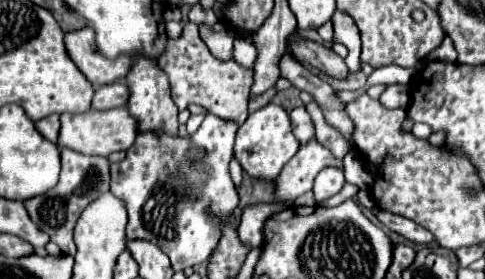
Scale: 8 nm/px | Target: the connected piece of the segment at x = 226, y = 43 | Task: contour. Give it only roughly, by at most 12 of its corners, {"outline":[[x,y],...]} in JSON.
{"outline":[[200,25],[200,35],[210,53],[220,61],[232,57],[232,33],[212,33]]}

